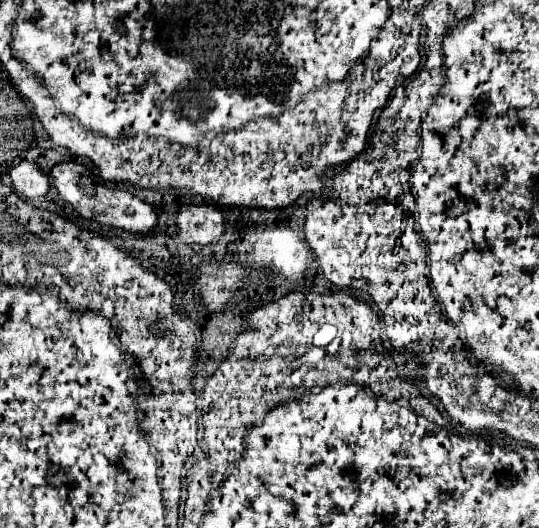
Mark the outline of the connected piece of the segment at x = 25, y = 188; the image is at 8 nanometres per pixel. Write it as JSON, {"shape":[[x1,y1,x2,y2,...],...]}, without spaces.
{"shape":[[20,162,10,171,12,188,22,198,38,198,45,196,50,188,50,178,34,164,34,162]]}

